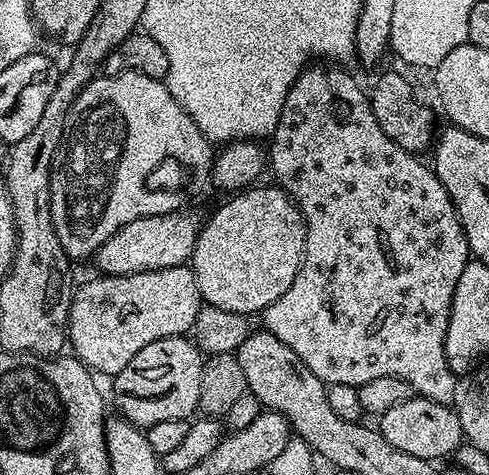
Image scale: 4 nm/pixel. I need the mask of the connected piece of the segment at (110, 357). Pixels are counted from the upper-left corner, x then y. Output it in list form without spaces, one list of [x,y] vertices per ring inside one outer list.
[[[186,264],[177,267],[165,267],[148,273],[133,275],[95,275],[92,281],[76,288],[71,295],[71,308],[68,311],[66,340],[73,347],[74,356],[78,357],[92,374],[108,373],[114,375],[141,351],[141,347],[149,347],[157,339],[166,337],[182,337],[190,334],[195,328],[195,320],[201,308],[201,298],[197,279]]]

